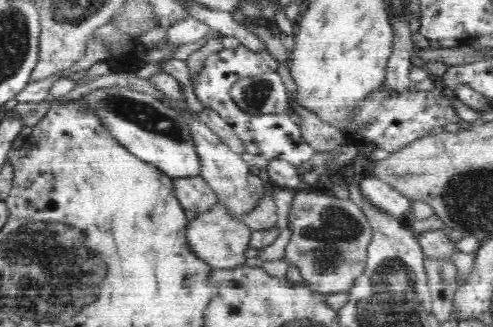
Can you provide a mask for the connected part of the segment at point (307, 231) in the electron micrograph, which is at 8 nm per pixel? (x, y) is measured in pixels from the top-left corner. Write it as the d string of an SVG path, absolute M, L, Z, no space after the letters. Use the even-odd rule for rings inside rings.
M327 188L295 191L291 194L293 201L288 217L291 234L285 245L283 260L296 266L303 281L314 291L320 291L324 295L347 294L353 283L366 271L367 249L373 237L372 226L366 214L350 198L339 199Z

